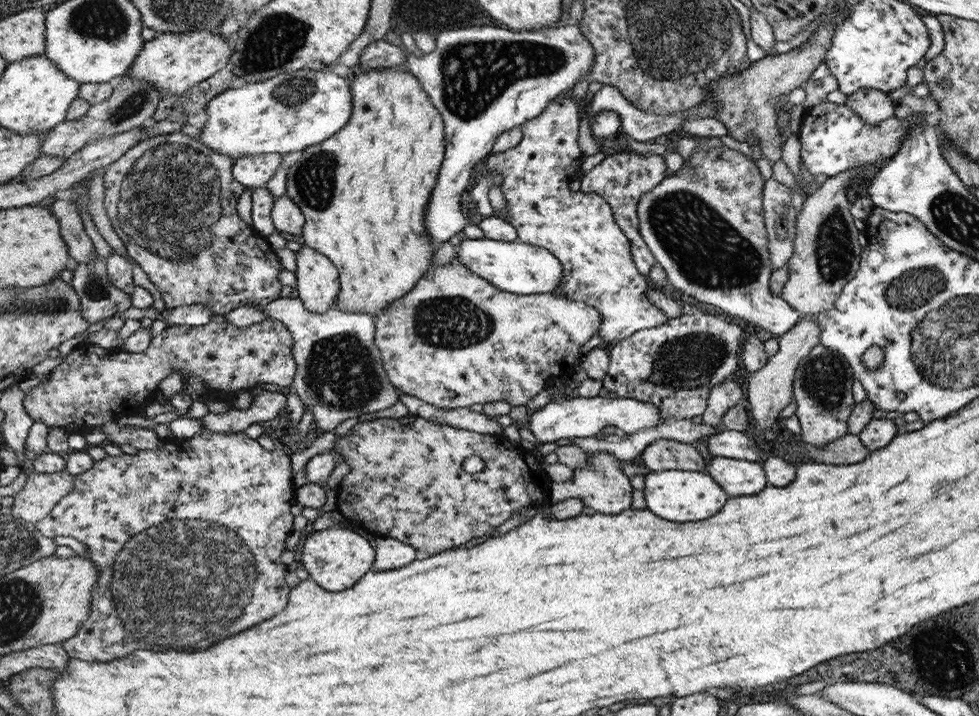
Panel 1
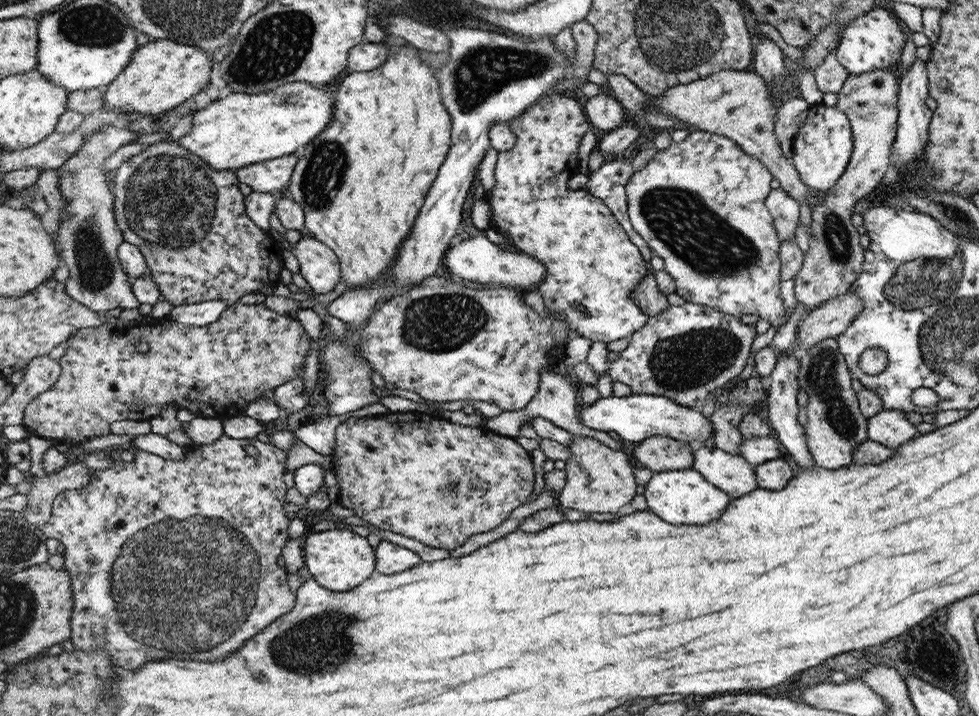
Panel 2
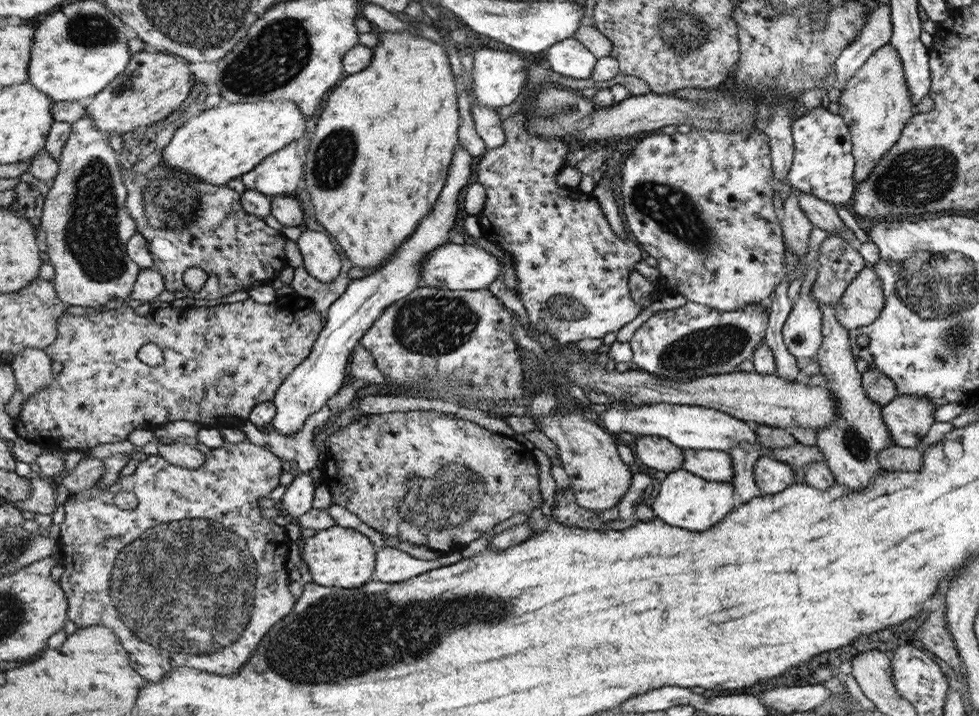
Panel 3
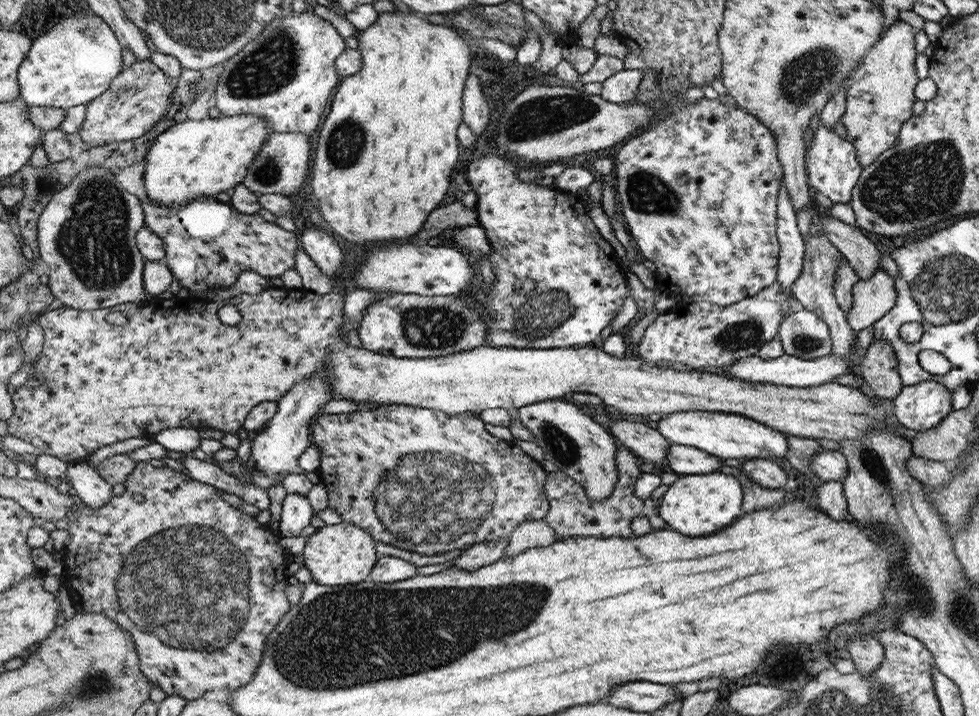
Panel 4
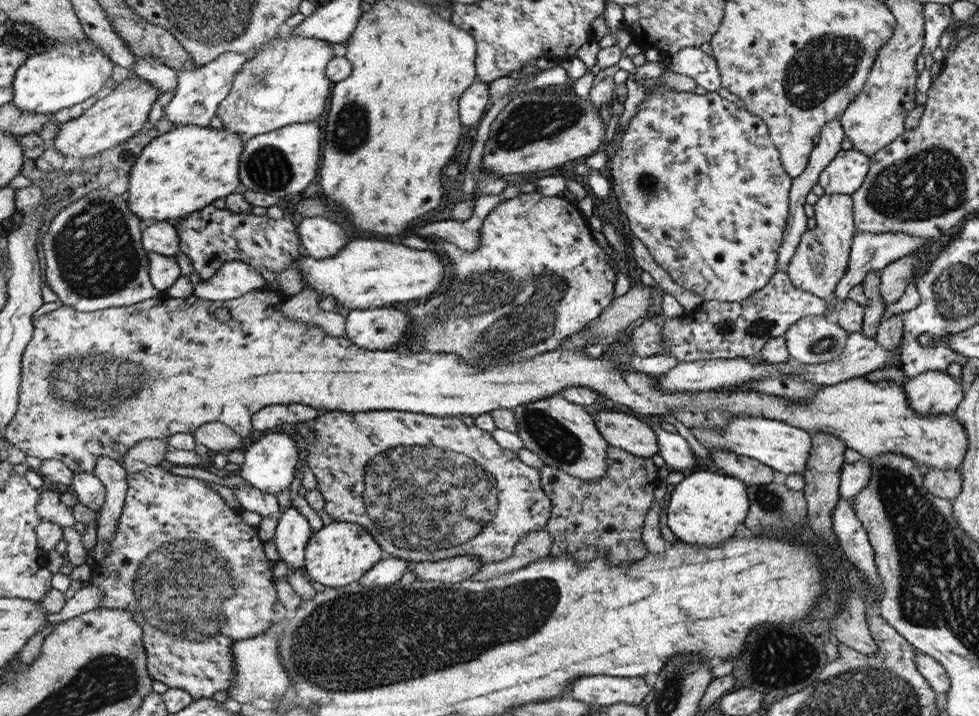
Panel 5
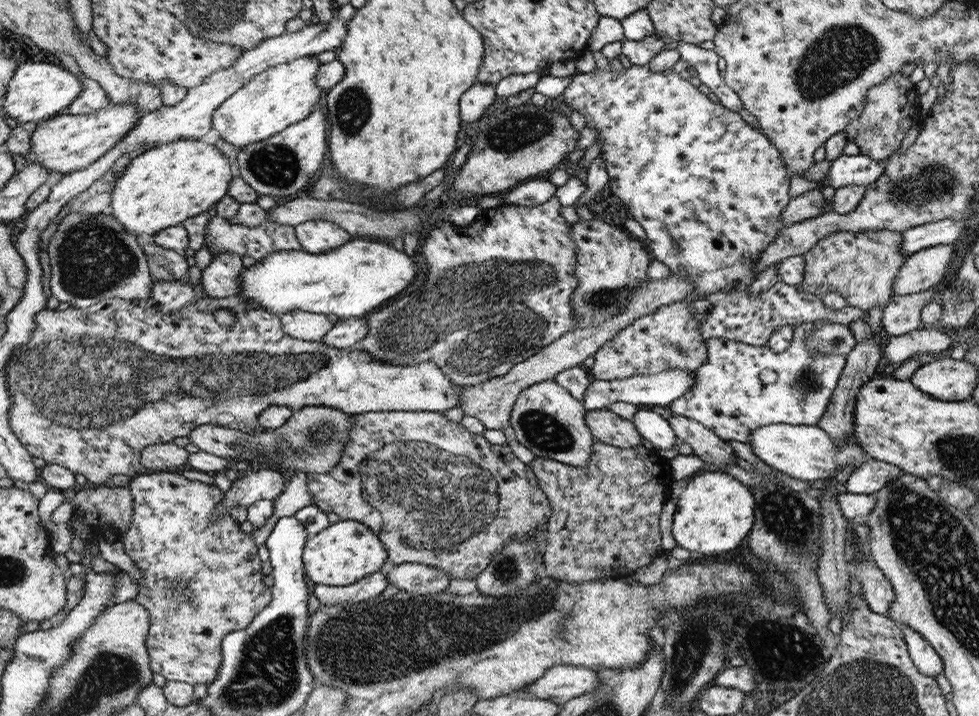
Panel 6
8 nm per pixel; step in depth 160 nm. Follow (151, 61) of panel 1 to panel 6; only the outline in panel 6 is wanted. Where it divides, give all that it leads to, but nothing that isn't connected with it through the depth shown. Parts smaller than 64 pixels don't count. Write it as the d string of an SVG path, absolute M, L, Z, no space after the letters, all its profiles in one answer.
M111 102L106 108L82 115L58 114L31 129L31 151L25 157L29 163L39 164L51 170L52 175L69 175L96 163L102 155L113 149L124 135L133 131L141 116L142 112L127 102Z

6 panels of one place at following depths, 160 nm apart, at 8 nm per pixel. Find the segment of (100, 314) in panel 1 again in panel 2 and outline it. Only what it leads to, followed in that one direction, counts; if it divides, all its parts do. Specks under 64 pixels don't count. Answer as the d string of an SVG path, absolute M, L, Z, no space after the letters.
M102 126L98 132L90 133L80 145L80 148L59 168L59 184L60 184L60 192L63 200L66 200L65 204L65 212L67 212L67 217L64 217L60 224L60 230L58 230L58 246L60 248L64 248L64 250L60 250L62 252L62 260L66 262L68 265L69 276L65 283L66 292L69 293L70 297L73 297L74 300L78 301L80 304L86 305L89 309L93 309L94 312L97 313L106 313L112 312L116 313L120 310L124 310L126 308L139 308L141 305L141 301L136 300L134 298L135 293L132 292L133 288L130 288L130 276L128 276L123 269L121 262L119 261L119 247L123 242L125 242L125 237L123 236L123 232L117 228L117 218L115 217L115 194L113 192L113 188L111 185L112 182L110 178L108 178L108 174L104 171L104 160L106 158L110 158L111 154L114 154L118 148L122 148L125 144L134 143L133 140L142 134L136 133L134 131L130 131L129 129L118 129L114 128L114 126Z

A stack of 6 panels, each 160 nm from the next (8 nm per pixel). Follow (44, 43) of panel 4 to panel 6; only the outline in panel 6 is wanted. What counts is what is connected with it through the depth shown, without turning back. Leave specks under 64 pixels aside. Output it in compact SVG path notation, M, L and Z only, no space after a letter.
M27 62L19 65L3 98L3 108L12 118L21 123L40 123L53 119L58 112L68 108L82 92L82 83L78 77L60 65L51 63Z

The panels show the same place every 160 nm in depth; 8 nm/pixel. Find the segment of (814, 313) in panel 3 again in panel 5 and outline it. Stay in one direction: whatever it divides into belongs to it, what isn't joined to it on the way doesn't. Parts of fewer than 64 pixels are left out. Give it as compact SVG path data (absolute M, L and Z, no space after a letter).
M805 316L786 330L784 340L790 359L801 364L822 364L840 357L849 334L834 319Z

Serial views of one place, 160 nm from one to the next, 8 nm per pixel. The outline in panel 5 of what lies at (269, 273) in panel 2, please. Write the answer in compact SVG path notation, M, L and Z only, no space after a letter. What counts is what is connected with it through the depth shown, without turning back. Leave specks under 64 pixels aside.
M212 204L184 217L186 221L182 224L178 221L174 225L181 238L180 250L188 255L201 279L210 278L231 260L245 262L258 270L266 268L278 275L290 268L298 257L306 254L300 246L296 226L288 217L274 219L268 215L257 216L252 212L234 214Z

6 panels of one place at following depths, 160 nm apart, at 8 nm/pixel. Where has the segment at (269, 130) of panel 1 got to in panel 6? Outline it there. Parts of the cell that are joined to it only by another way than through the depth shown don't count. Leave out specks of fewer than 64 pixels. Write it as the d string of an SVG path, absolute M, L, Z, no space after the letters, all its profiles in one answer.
M181 138L133 158L108 193L109 212L132 234L150 239L165 228L210 210L229 190L235 168L215 145Z

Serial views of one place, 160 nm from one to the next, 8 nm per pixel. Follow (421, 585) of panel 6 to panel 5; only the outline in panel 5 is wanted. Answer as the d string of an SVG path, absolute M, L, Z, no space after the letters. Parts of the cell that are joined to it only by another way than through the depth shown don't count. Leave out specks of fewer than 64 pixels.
M457 556L456 558L434 562L412 562L408 570L413 569L417 580L453 585L470 579L482 565L484 565L483 562L475 556Z

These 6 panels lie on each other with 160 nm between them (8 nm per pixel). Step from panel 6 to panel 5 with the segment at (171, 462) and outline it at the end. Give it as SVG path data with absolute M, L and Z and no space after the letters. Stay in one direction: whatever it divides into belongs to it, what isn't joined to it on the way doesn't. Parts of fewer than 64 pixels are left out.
M144 439L120 459L120 466L128 474L138 473L146 467L157 466L164 461L169 444L165 439Z

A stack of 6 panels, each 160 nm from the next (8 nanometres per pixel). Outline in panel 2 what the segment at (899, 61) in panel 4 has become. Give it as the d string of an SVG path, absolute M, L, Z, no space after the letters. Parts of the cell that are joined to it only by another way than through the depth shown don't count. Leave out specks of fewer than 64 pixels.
M874 69L850 75L838 92L836 108L849 118L853 133L853 151L841 178L835 187L821 194L813 206L811 234L805 262L795 276L794 294L798 303L816 310L823 302L844 295L863 271L864 252L858 242L856 226L850 222L854 204L880 184L888 166L897 138L897 121L900 117L899 72L892 69Z

